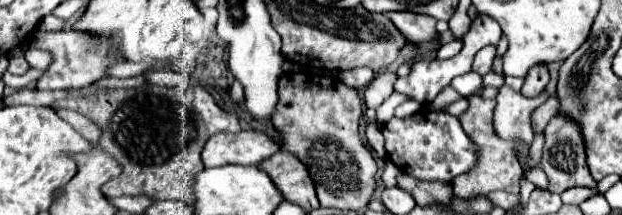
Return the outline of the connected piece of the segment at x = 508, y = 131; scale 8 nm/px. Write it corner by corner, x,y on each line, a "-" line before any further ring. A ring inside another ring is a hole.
502,85
500,93
496,97
498,105
494,111
496,133
504,139
522,137
522,141
526,145
530,145
534,139
534,133
530,129
530,113
532,113
532,109
542,105
546,99
548,99
546,93
534,97
534,99
526,99
522,93
510,89
508,85

